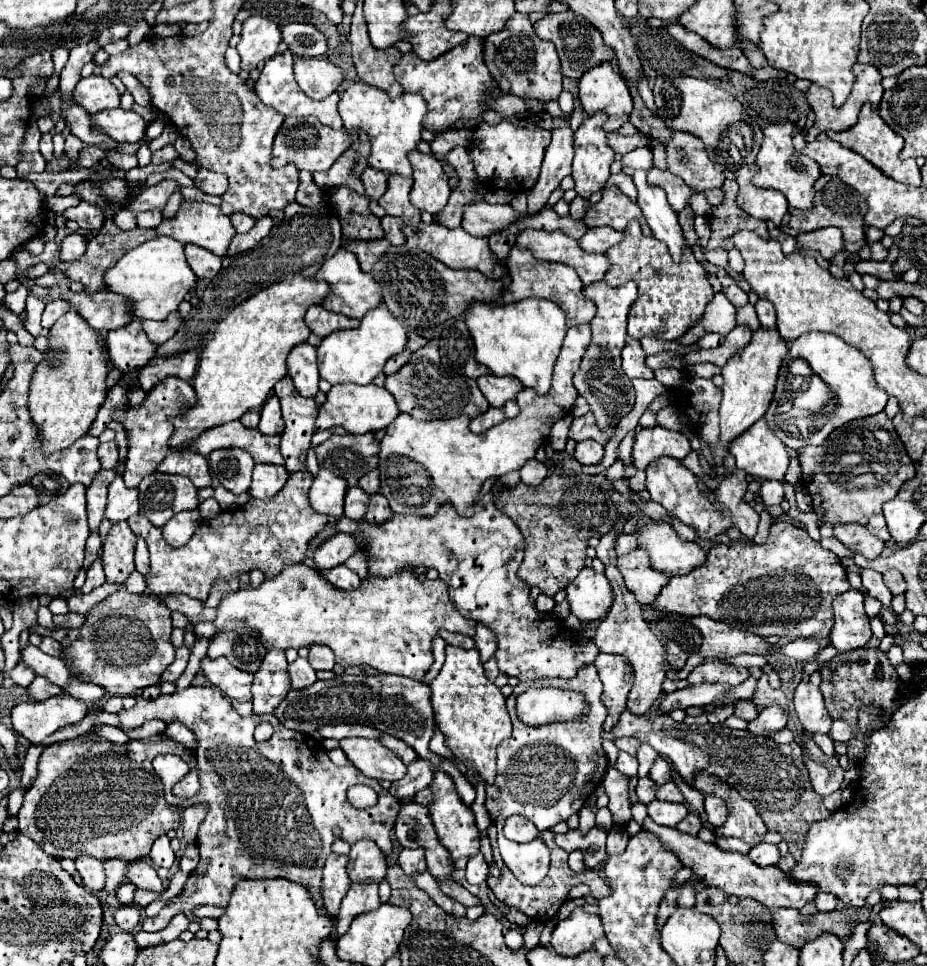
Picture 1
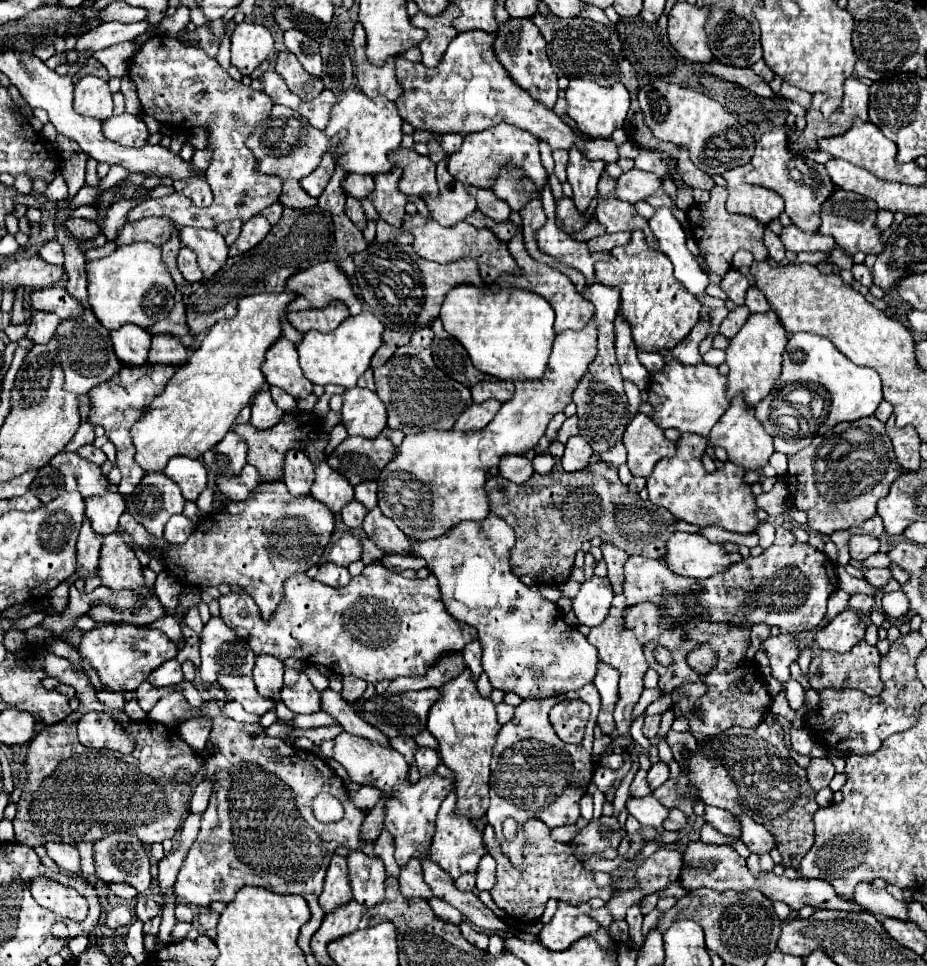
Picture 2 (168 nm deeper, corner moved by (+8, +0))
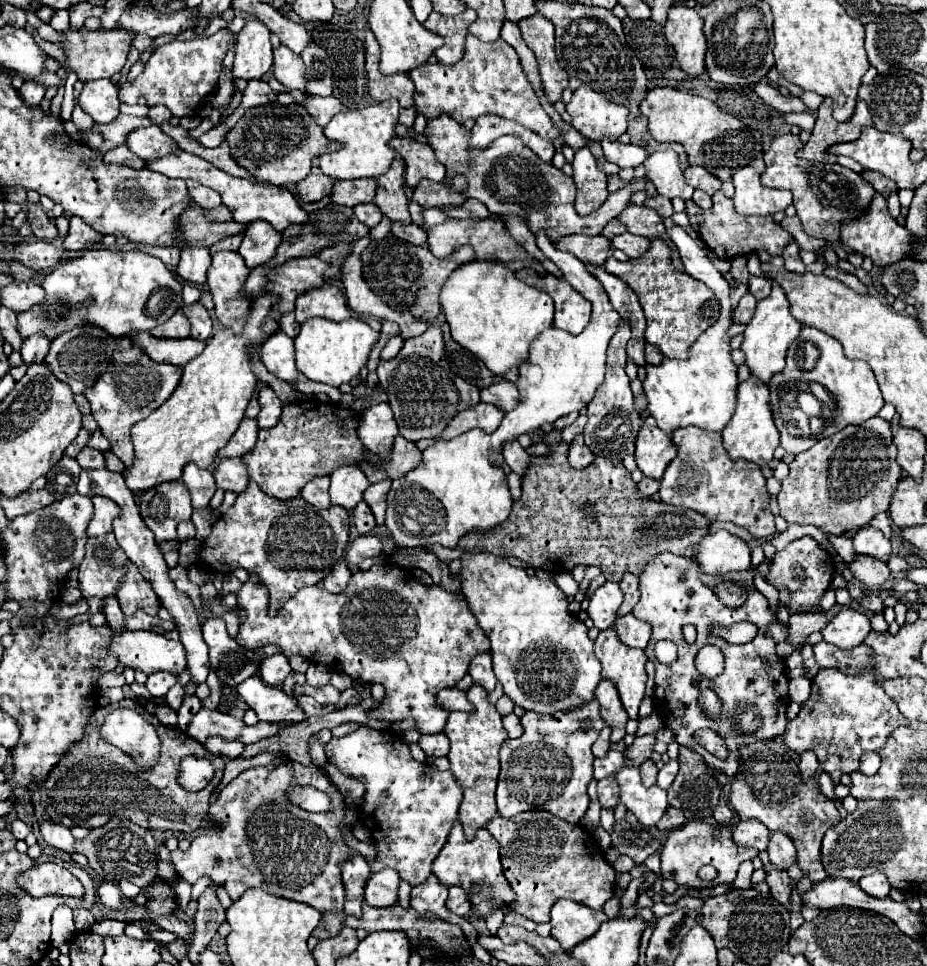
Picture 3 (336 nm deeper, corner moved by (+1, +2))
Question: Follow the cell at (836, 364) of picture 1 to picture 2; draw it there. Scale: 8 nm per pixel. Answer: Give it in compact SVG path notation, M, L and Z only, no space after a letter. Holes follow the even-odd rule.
M794 333L786 345L786 355L782 363L782 377L784 381L812 381L822 385L830 393L830 413L826 419L828 427L834 427L842 421L856 421L860 417L874 415L878 403L882 401L882 387L880 377L874 369L858 367L848 357L844 357L826 337L818 337L814 333ZM788 349L802 349L804 361L794 363L788 355Z

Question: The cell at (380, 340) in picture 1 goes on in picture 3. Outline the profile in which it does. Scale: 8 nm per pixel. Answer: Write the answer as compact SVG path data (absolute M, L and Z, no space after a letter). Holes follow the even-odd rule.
M321 317L307 319L301 325L299 335L295 337L295 359L297 369L311 381L327 383L339 387L343 383L351 383L359 377L361 369L367 365L369 353L373 345L379 341L379 331L371 329L361 319L347 319L347 321L327 321Z

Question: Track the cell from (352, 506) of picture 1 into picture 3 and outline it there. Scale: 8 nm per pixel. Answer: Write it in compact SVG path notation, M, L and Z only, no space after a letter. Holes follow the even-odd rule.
M361 501L353 509L353 523L355 523L359 533L369 533L375 527L375 517L373 517L373 513L365 501Z

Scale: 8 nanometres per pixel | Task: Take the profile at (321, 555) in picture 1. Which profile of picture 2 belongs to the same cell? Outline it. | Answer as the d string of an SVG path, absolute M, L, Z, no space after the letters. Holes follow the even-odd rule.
M344 535L330 549L328 561L336 563L336 565L342 565L342 567L348 567L350 563L358 561L360 555L362 555L362 543L360 543L360 539L354 537L354 535Z

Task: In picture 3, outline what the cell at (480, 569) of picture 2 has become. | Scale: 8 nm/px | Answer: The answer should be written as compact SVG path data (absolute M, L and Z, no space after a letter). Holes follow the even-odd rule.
M465 551L461 557L459 579L461 593L471 613L491 641L495 677L501 681L505 695L509 695L515 705L537 713L555 713L561 709L569 711L575 705L591 701L595 687L601 681L601 665L593 653L593 641L587 635L587 627L581 619L569 613L567 597L553 579L529 577L525 569L513 567L507 557L497 557L487 551Z

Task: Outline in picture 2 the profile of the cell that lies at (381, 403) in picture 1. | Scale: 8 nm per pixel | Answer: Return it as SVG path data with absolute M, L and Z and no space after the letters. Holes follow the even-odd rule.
M348 389L344 395L342 425L348 435L376 439L386 427L386 407L380 397L370 389Z

